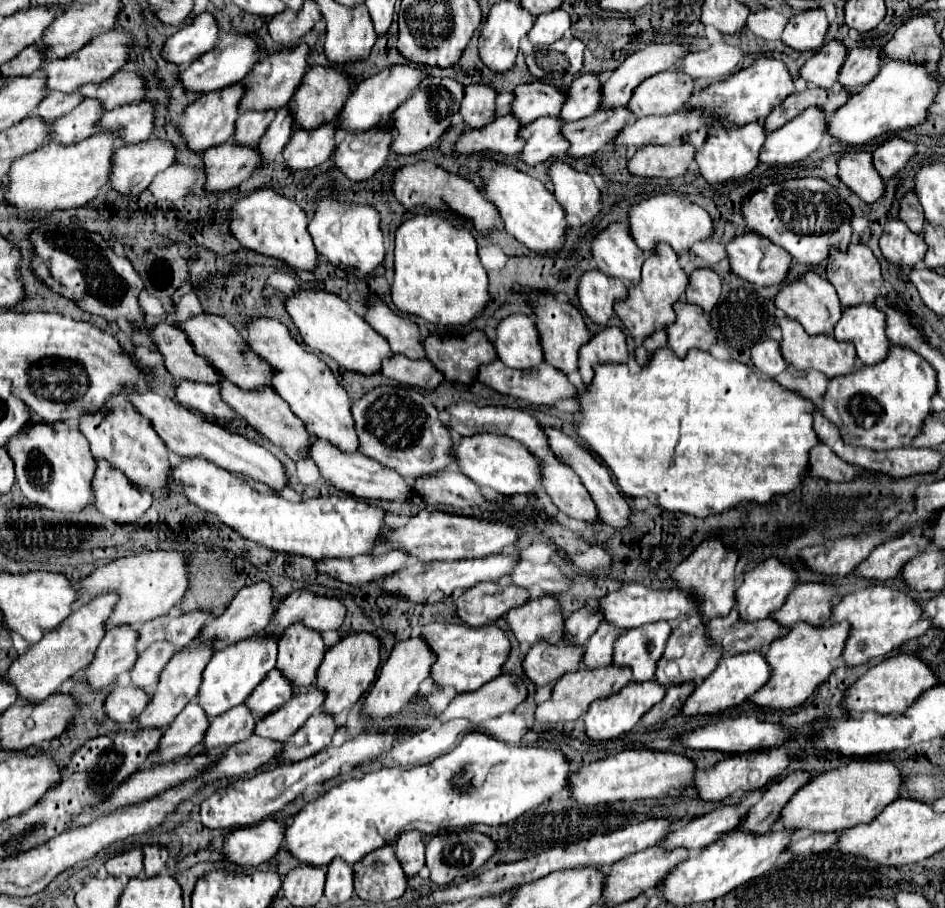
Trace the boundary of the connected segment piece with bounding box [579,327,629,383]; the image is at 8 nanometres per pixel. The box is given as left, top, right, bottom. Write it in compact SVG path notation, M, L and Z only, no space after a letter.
M605 327L589 339L579 351L579 373L583 383L591 383L593 365L597 363L625 363L627 361L627 343L619 327Z

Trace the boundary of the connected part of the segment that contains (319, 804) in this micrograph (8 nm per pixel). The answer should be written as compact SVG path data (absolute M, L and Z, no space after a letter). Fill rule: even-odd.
M471 731L453 751L437 757L427 765L413 769L383 767L361 779L349 779L307 803L297 815L291 817L291 823L283 833L281 849L289 851L305 865L329 865L335 857L341 857L345 863L353 865L367 853L383 845L393 845L401 833L411 829L429 835L439 833L441 829L465 829L477 823L503 825L551 801L553 795L569 791L569 781L575 771L577 769L573 761L567 759L565 753L557 747L515 747L497 741L487 733Z

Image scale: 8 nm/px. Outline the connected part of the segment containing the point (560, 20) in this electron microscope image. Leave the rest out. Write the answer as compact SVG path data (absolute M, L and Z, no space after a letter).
M559 7L549 13L543 13L541 17L535 19L533 29L529 31L529 39L533 45L543 45L543 43L547 45L547 43L561 39L565 35L565 31L569 31L569 27L571 27L569 13Z

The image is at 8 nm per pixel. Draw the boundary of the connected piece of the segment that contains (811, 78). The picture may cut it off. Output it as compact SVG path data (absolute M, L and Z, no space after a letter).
M833 39L827 45L823 45L819 51L815 51L815 55L801 67L799 73L813 87L839 91L837 73L845 63L845 53L847 53L845 43L839 39Z

